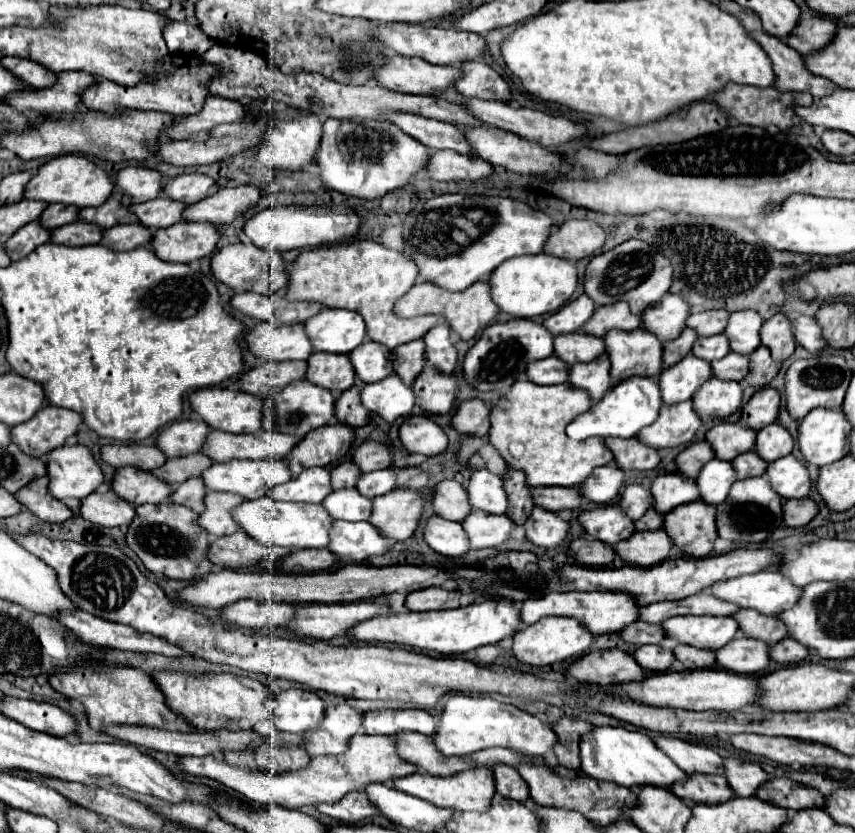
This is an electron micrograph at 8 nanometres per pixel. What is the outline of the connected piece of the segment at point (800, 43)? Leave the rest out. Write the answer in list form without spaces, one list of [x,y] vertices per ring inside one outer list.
[[[800,16],[796,28],[786,36],[786,44],[804,56],[826,46],[832,40],[834,32],[836,24],[828,16]]]

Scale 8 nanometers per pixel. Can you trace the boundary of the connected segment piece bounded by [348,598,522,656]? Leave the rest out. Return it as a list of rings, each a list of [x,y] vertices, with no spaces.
[[[484,600],[474,602],[456,610],[438,610],[438,612],[406,612],[406,614],[390,614],[390,618],[372,618],[370,622],[362,622],[362,626],[354,626],[350,630],[350,638],[368,640],[368,642],[396,642],[404,646],[414,646],[420,650],[434,650],[446,656],[464,654],[476,650],[486,644],[496,644],[508,636],[514,636],[520,630],[520,608],[514,600]]]

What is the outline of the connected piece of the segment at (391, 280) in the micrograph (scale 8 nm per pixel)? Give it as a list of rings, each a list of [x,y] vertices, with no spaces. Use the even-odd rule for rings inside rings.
[[[356,240],[356,242],[344,242],[330,248],[316,248],[302,252],[298,260],[288,268],[290,270],[290,284],[286,288],[286,296],[290,300],[314,300],[328,308],[344,308],[358,312],[366,322],[366,334],[374,342],[382,342],[388,348],[396,348],[400,344],[412,342],[422,338],[432,326],[444,322],[444,316],[414,316],[414,318],[400,318],[394,314],[394,304],[398,298],[402,298],[412,286],[418,276],[418,266],[404,254],[390,250],[374,240]]]

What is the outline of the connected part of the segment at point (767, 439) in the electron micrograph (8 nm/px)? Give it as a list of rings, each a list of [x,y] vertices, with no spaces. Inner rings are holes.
[[[770,424],[758,432],[754,452],[760,458],[766,458],[766,462],[774,462],[782,456],[788,456],[792,448],[794,448],[794,440],[790,432],[780,424]]]

